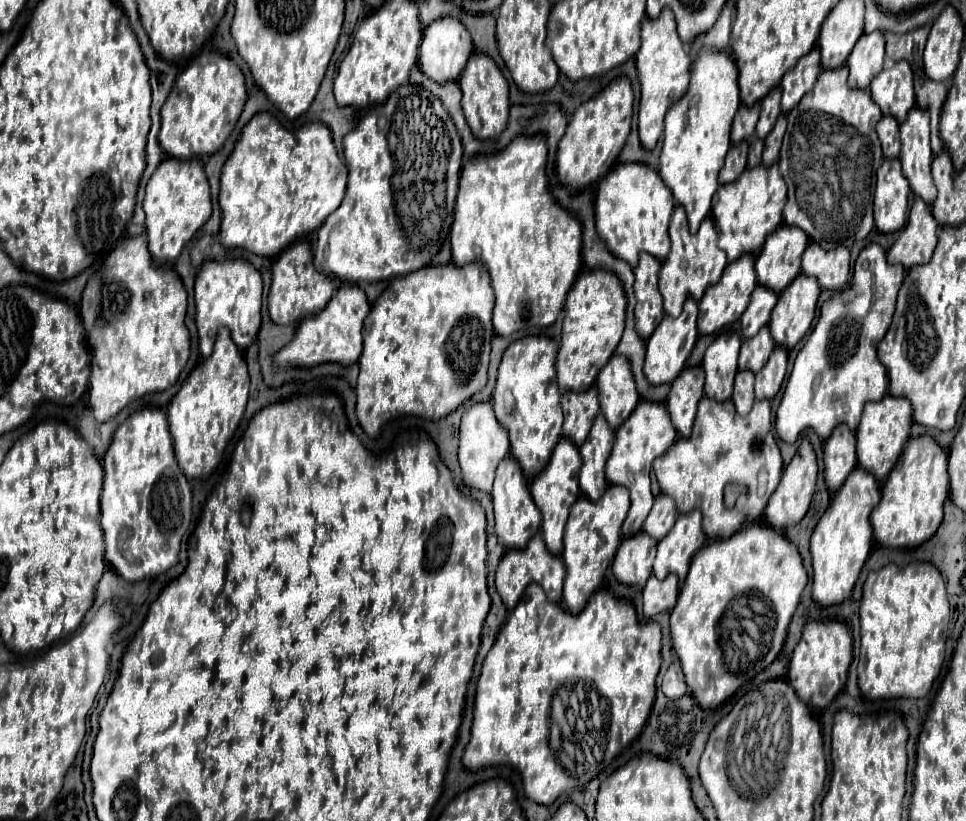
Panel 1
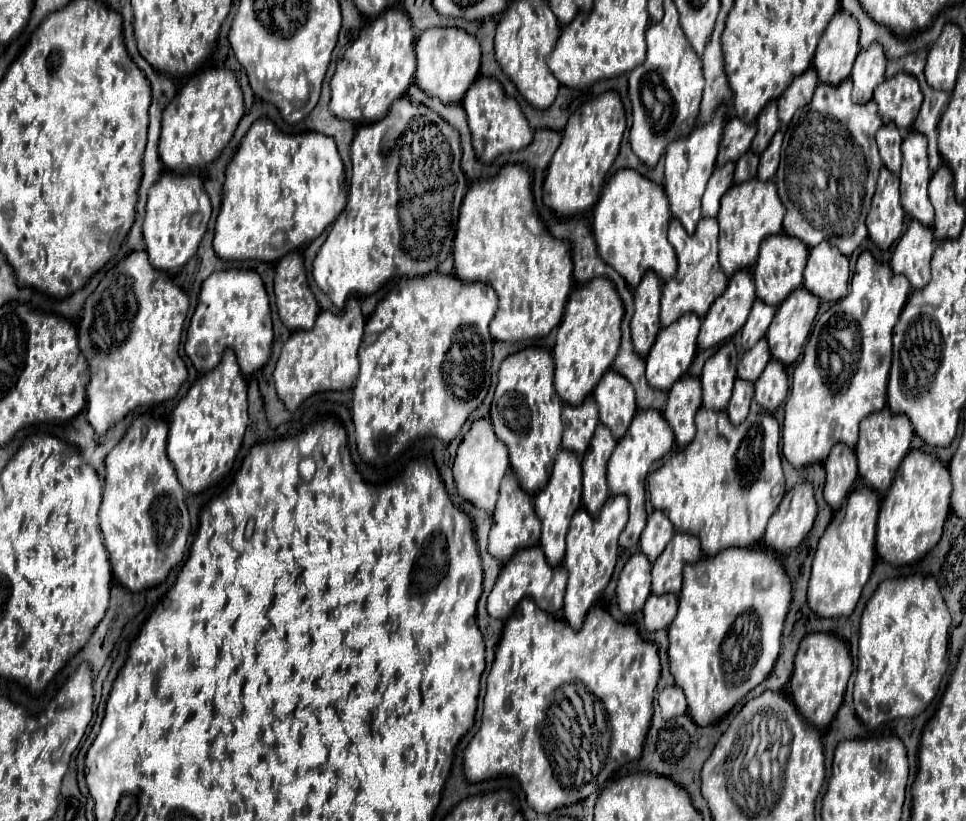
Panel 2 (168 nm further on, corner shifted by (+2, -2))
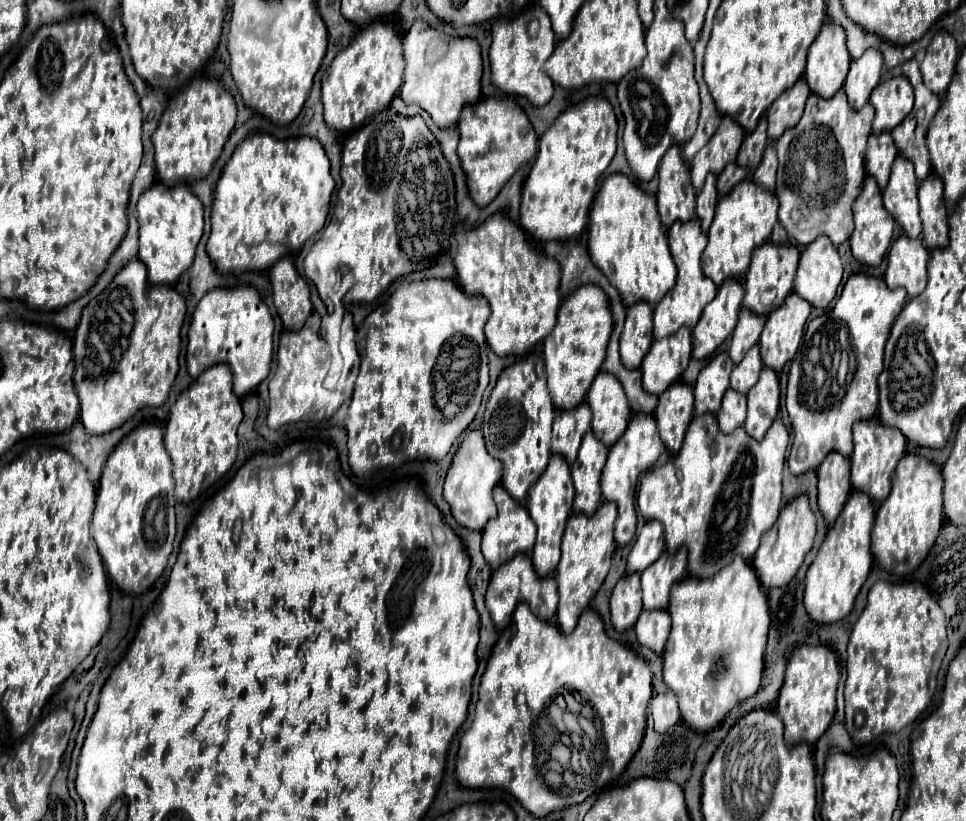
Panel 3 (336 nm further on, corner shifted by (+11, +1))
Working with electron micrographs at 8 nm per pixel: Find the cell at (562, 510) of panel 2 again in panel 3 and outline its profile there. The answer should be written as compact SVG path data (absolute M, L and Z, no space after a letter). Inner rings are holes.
M552 454L548 468L540 476L540 482L536 482L536 486L532 486L532 490L528 494L528 514L532 516L532 520L538 528L536 544L532 550L532 562L536 562L536 570L540 570L540 574L552 574L558 566L560 538L562 538L566 520L572 512L572 500L574 500L574 490L572 490L570 468L560 454Z

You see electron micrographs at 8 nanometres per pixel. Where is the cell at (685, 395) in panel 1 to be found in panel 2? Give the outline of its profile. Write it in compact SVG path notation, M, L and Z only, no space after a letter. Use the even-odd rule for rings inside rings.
M681 377L669 391L669 401L665 407L665 419L675 433L675 443L679 447L689 445L695 433L695 413L702 405L701 381L697 377Z

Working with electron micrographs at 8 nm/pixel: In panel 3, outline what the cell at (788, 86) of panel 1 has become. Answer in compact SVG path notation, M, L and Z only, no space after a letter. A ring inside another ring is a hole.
M800 78L792 88L784 90L780 94L780 98L776 98L772 102L772 106L766 112L768 118L768 136L770 138L780 138L782 132L790 126L794 126L794 122L800 120L800 114L804 110L804 102L810 94L810 88L806 84L804 78Z

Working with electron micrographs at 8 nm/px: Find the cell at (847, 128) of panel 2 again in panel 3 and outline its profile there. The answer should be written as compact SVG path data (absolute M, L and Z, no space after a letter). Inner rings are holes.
M842 88L828 100L810 94L800 122L774 142L778 150L778 220L798 246L806 246L822 234L826 234L834 246L850 238L854 230L852 204L866 178L864 150L866 138L872 132L872 120L874 108L870 104L862 110L850 108Z

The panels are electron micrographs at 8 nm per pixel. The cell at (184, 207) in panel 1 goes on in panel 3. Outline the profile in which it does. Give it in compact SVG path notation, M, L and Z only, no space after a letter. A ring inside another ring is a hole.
M156 182L148 190L144 190L144 194L140 194L136 212L140 226L138 258L146 264L148 282L152 286L174 284L178 276L192 264L194 250L202 238L202 228L204 228L202 202L184 184L168 186L164 182Z

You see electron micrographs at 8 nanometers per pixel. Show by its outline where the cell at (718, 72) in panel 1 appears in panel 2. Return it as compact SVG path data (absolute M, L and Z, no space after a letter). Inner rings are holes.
M719 107L711 123L697 125L685 141L673 141L665 153L665 193L669 197L671 215L683 223L689 235L695 231L697 221L701 219L701 197L715 169L715 159L723 137L723 129L725 129L725 107Z

